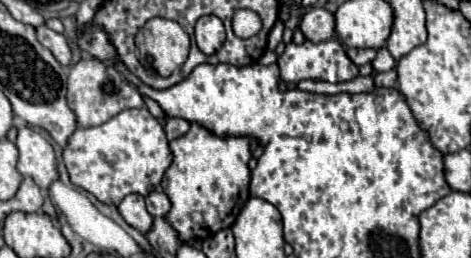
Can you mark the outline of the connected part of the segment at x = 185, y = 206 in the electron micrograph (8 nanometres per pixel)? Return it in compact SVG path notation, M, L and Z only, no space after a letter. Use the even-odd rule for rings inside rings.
M190 124L184 136L170 142L170 150L172 164L162 178L162 188L172 208L164 220L176 230L178 240L206 240L218 230L230 228L250 198L250 140L232 136L220 138L198 124ZM192 214L200 214L202 222L194 222Z

